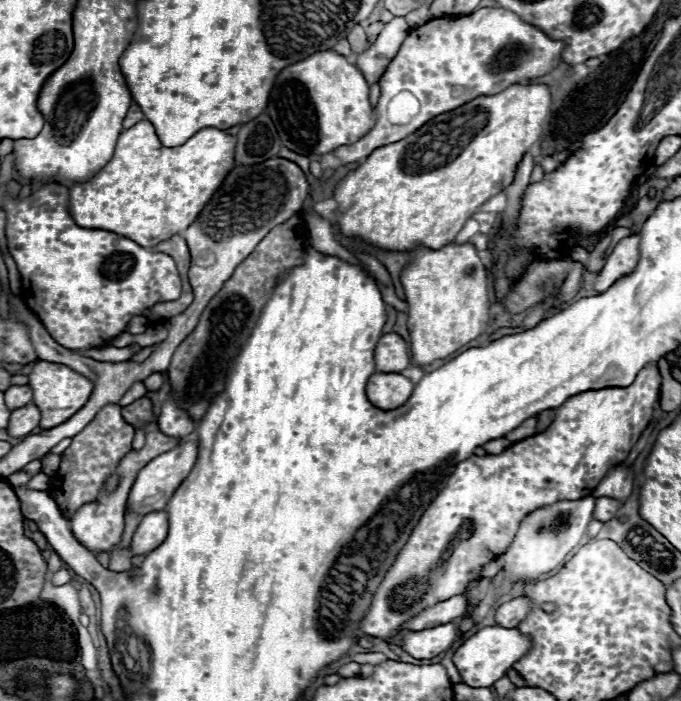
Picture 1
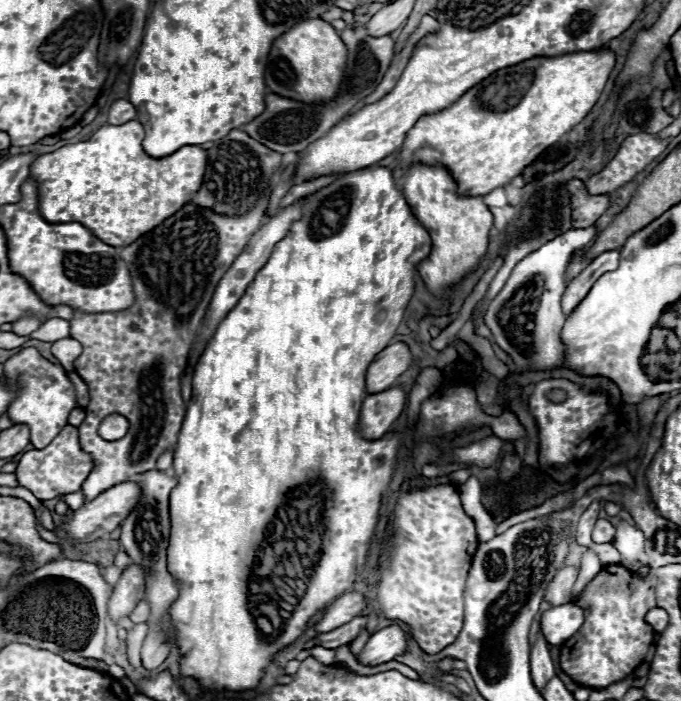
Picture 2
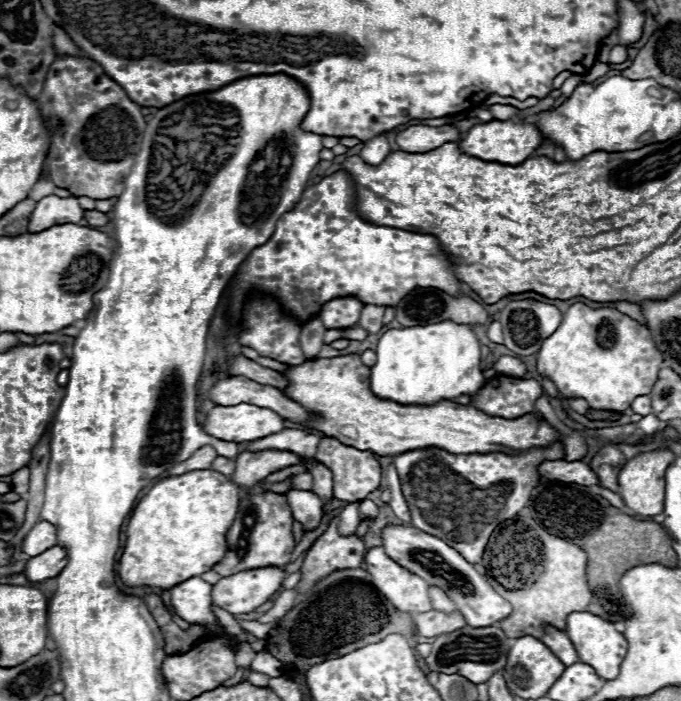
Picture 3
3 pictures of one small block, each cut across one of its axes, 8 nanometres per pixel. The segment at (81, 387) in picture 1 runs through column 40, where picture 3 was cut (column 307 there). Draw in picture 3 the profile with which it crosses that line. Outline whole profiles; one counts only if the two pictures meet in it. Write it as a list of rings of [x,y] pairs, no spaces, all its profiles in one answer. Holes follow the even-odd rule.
[[[358,354],[306,360],[280,374],[288,378],[288,386],[282,392],[312,414],[312,418],[304,422],[306,428],[320,430],[346,446],[372,450],[378,456],[394,456],[428,446],[438,446],[452,454],[512,454],[532,446],[548,446],[560,438],[548,422],[536,420],[530,414],[516,420],[504,420],[486,416],[474,406],[456,404],[452,400],[416,406],[376,398],[370,390],[370,368],[362,364]]]

